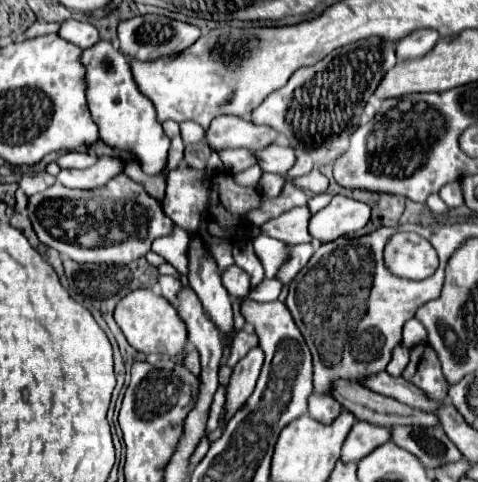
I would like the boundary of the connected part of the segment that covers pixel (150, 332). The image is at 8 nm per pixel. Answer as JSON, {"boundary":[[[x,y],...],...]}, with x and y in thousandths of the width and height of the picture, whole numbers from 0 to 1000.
{"boundary":[[[285,600],[272,612],[264,612],[238,645],[238,662],[247,670],[247,678],[255,683],[255,691],[264,695],[268,712],[297,732],[331,732],[331,737],[347,737],[347,741],[364,741],[372,732],[385,728],[389,716],[389,674],[377,662],[377,654],[368,649],[368,641],[360,637],[360,629],[351,629],[339,612],[326,612],[314,600]]]}

